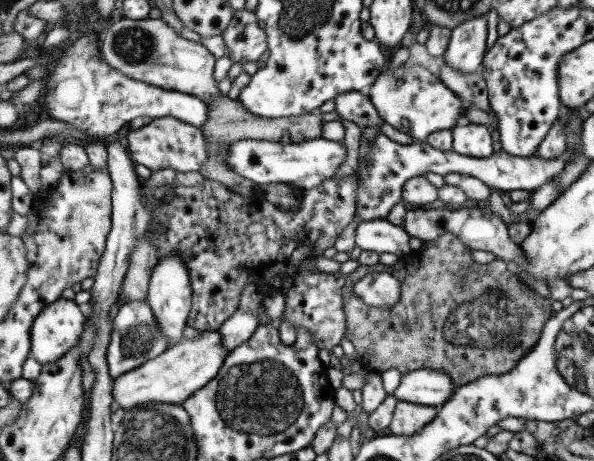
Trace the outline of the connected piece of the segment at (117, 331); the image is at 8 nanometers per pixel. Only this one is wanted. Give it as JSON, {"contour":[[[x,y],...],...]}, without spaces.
{"contour":[[[146,300],[122,302],[112,318],[110,341],[106,347],[106,368],[110,377],[118,377],[130,369],[136,369],[144,361],[154,359],[168,347],[168,338],[162,334]]]}

